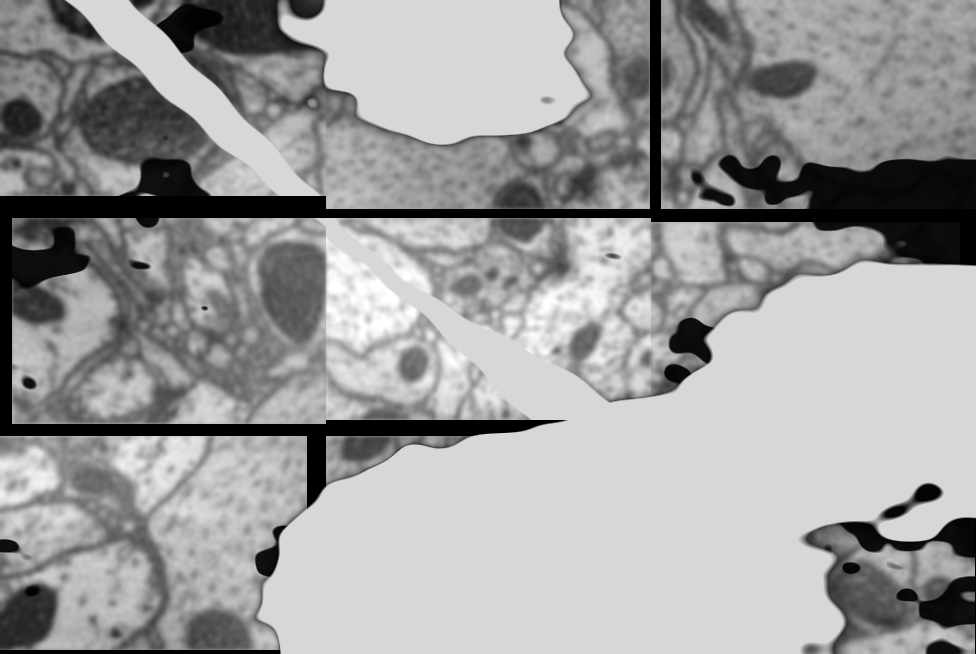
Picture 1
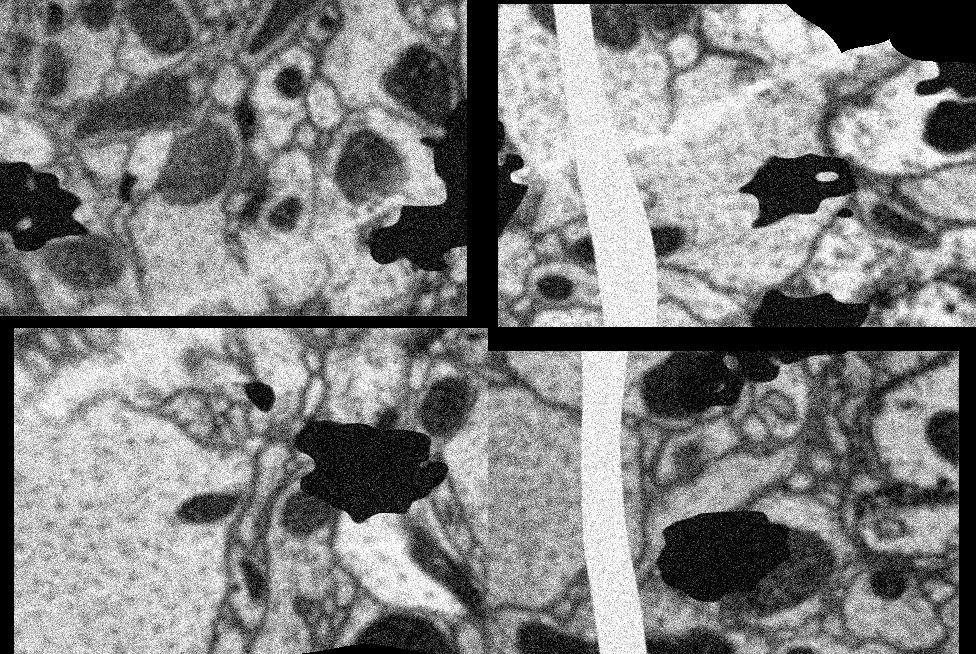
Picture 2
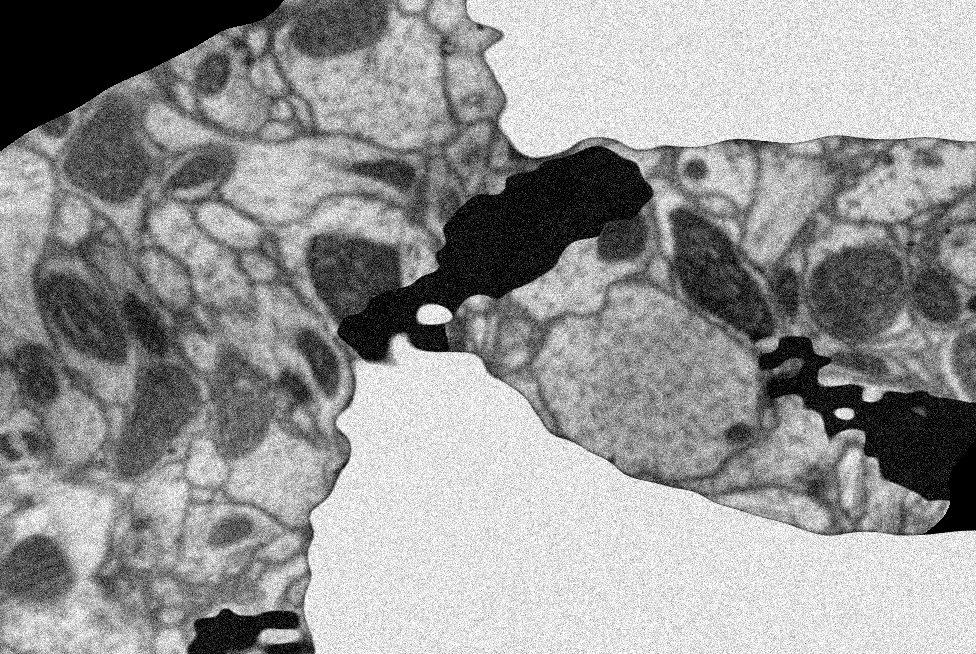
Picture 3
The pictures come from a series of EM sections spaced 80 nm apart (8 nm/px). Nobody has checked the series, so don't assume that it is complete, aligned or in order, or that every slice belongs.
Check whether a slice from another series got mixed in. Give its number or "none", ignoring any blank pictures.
none

